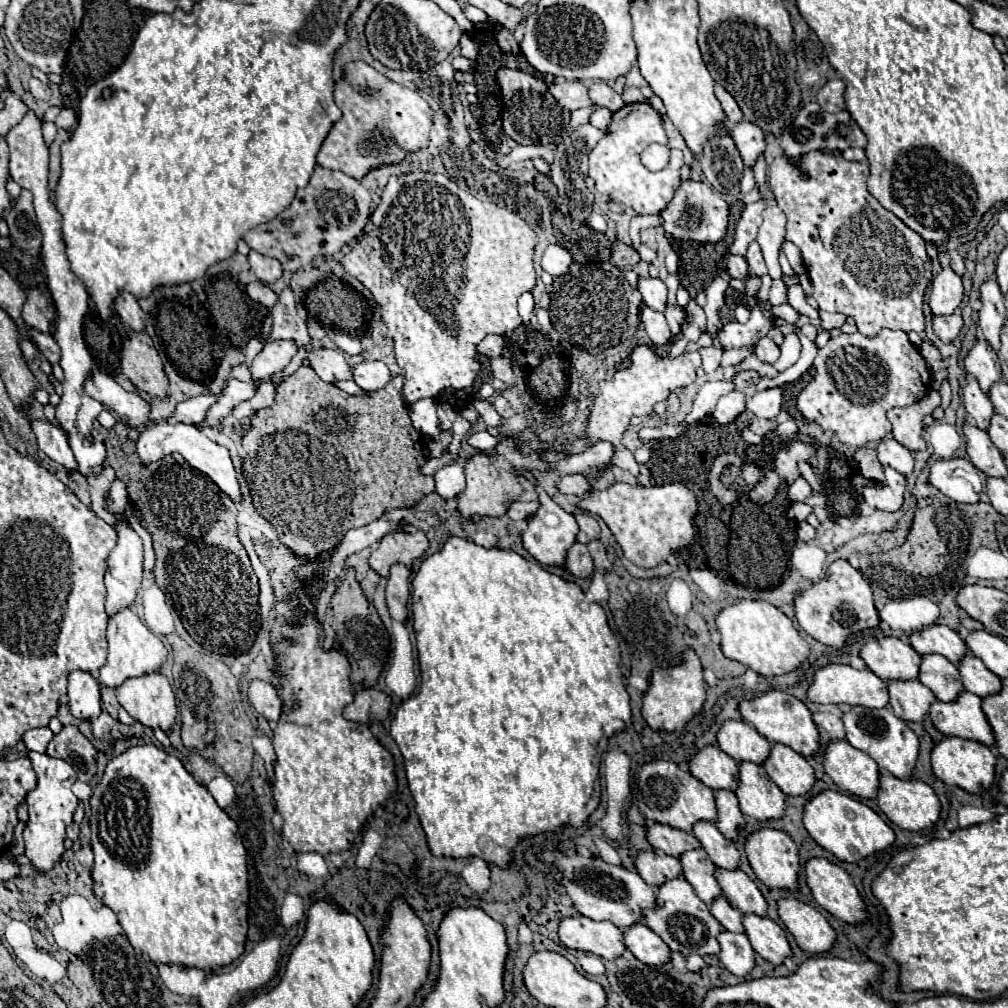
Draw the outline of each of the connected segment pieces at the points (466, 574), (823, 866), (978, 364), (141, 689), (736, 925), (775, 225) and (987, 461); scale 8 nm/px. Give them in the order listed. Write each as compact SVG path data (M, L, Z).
M451 537L441 547L441 551L433 553L423 561L417 577L413 579L411 601L419 669L423 679L419 691L399 705L389 733L405 761L407 781L415 801L415 813L419 815L429 851L433 855L445 855L453 859L481 857L487 865L507 869L509 859L513 859L513 849L519 841L541 833L555 833L563 825L581 827L599 805L599 755L607 749L607 739L623 731L631 721L629 695L625 691L619 667L617 639L607 625L607 615L603 607L597 603L587 603L577 583L547 573L543 567L525 561L511 549L497 547L493 551L487 551L485 547L461 537Z
M815 857L805 863L805 875L815 901L833 917L851 925L867 921L869 913L865 903L849 873L839 865Z
M977 339L969 355L965 357L965 371L977 379L981 391L985 393L993 383L999 383L1003 379L997 353L989 347L989 343L985 343L985 339Z
M151 673L127 679L117 687L117 699L135 721L151 729L161 729L167 735L171 733L177 717L177 701L167 677Z
M717 897L713 901L713 905L709 905L709 911L727 931L731 931L731 933L741 933L743 931L743 923L741 923L743 913L737 911L735 907L731 907L725 897Z
M769 205L763 211L763 225L759 227L757 243L761 245L771 279L783 277L783 271L779 265L779 247L783 239L785 239L785 213L777 205Z
M965 423L963 427L967 439L967 455L971 463L983 471L987 477L1007 477L1007 467L1003 455L997 451L993 441L989 439L987 431L975 427L973 423Z

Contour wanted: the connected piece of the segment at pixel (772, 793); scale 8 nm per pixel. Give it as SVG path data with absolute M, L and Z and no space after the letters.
M739 765L739 787L735 791L743 815L757 821L781 819L785 815L785 795L771 781L761 765Z

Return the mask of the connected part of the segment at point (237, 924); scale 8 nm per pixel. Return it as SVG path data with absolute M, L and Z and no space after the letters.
M141 745L141 747L131 747L125 753L111 759L103 773L103 779L93 789L89 827L91 827L91 849L95 855L95 865L93 865L93 873L91 873L93 883L95 883L93 891L117 915L133 949L139 949L141 953L145 953L153 963L197 967L205 973L209 973L213 967L223 967L223 965L233 963L245 951L249 883L247 883L245 847L241 843L241 835L237 831L235 821L223 809L219 809L213 795L203 785L199 785L191 773L185 771L183 763L177 757L165 753L163 749L159 749L155 745Z

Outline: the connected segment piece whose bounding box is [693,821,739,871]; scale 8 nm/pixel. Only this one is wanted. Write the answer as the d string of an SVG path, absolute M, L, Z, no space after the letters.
M697 821L693 827L693 835L701 841L703 849L707 851L707 855L711 857L711 861L727 871L735 871L739 867L739 851L735 849L735 845L725 839L715 823L711 821Z

